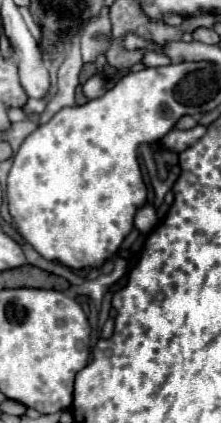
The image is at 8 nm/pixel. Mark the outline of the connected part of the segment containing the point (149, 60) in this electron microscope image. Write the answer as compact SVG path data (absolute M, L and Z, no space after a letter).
M150 51L148 55L144 55L142 63L148 65L148 67L160 67L160 65L170 65L170 59L168 59L168 55L164 55L164 53Z

